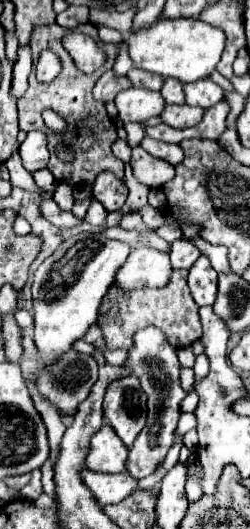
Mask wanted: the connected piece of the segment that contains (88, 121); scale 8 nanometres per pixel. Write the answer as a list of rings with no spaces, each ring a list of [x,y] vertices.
[[[51,24],[51,26],[37,26],[31,34],[31,50],[33,50],[33,58],[39,58],[41,50],[53,50],[61,62],[63,62],[63,70],[61,74],[51,82],[51,84],[41,84],[35,80],[35,76],[29,76],[29,88],[25,92],[23,98],[17,100],[17,108],[19,108],[19,128],[21,130],[43,130],[47,132],[45,124],[43,124],[43,118],[41,118],[41,112],[45,108],[51,108],[51,110],[59,110],[63,114],[63,118],[67,120],[67,124],[73,128],[71,132],[71,138],[69,142],[73,144],[73,150],[75,150],[75,156],[71,162],[65,162],[61,158],[57,158],[57,144],[59,144],[59,138],[49,138],[49,150],[53,152],[47,168],[51,170],[51,174],[59,180],[59,182],[71,182],[71,184],[93,184],[95,176],[103,170],[111,170],[115,172],[119,178],[123,178],[123,168],[125,164],[113,156],[111,152],[111,144],[117,140],[117,132],[115,132],[115,126],[111,122],[111,118],[107,116],[107,110],[105,110],[105,104],[97,102],[91,94],[95,82],[99,80],[99,76],[107,70],[113,68],[115,64],[115,58],[117,58],[117,46],[115,44],[105,44],[105,52],[107,52],[107,62],[103,68],[99,68],[99,72],[95,74],[83,74],[75,68],[71,56],[65,52],[63,44],[61,44],[61,38],[67,34],[65,28],[61,28],[59,24]]]

